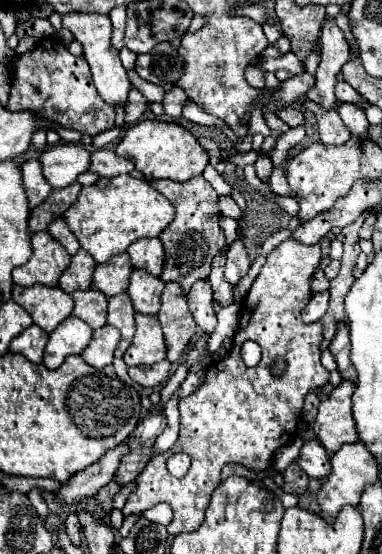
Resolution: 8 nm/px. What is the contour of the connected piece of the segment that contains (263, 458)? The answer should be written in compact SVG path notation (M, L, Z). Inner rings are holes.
M294 238L284 240L282 244L278 244L268 254L268 260L266 260L264 268L260 270L258 278L254 280L250 292L246 294L246 298L242 302L240 328L234 334L234 346L232 346L230 356L226 360L214 362L206 370L204 384L194 394L180 400L180 436L178 436L178 442L170 450L154 456L148 462L148 466L144 468L144 472L136 478L136 488L128 496L126 506L122 508L124 516L142 514L144 510L152 508L154 504L166 502L174 510L174 520L168 524L168 534L178 536L182 532L192 532L204 522L204 510L210 502L210 496L212 496L214 488L220 484L220 472L226 464L236 462L236 464L242 464L246 468L254 470L254 472L262 472L262 470L270 468L278 448L290 444L296 438L296 430L298 430L298 422L300 422L300 416L302 416L302 404L304 404L306 394L316 390L316 388L322 388L328 382L328 376L330 376L330 372L320 364L322 324L320 322L304 324L302 318L300 318L302 308L312 298L310 282L312 282L312 276L314 276L314 270L318 266L320 258L322 258L322 250L320 250L318 244L306 246L306 244L300 244ZM246 340L254 340L262 348L262 360L254 368L248 368L244 364L242 356L240 356L240 348ZM276 356L282 356L286 360L286 370L284 370L282 376L272 376L272 370L270 370ZM176 452L184 452L192 458L192 466L190 466L190 470L184 478L172 478L172 474L166 470L166 460Z

